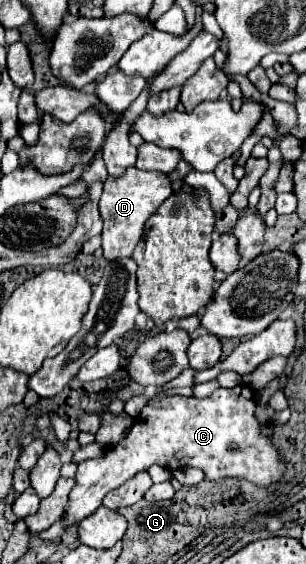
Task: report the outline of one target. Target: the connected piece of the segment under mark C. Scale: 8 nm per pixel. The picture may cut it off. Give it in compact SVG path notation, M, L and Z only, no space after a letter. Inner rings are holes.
M241 384L229 390L217 388L203 400L177 394L149 400L121 442L109 446L101 458L85 460L79 464L75 474L75 488L71 490L63 512L63 526L69 528L93 514L109 490L121 486L133 478L133 474L147 470L153 464L165 466L169 470L195 466L205 472L207 480L237 476L257 486L275 484L283 476L285 464L279 460L279 452L275 450L271 438L259 432L261 424L255 420L253 412L253 390ZM231 442L239 446L237 452L229 450Z

